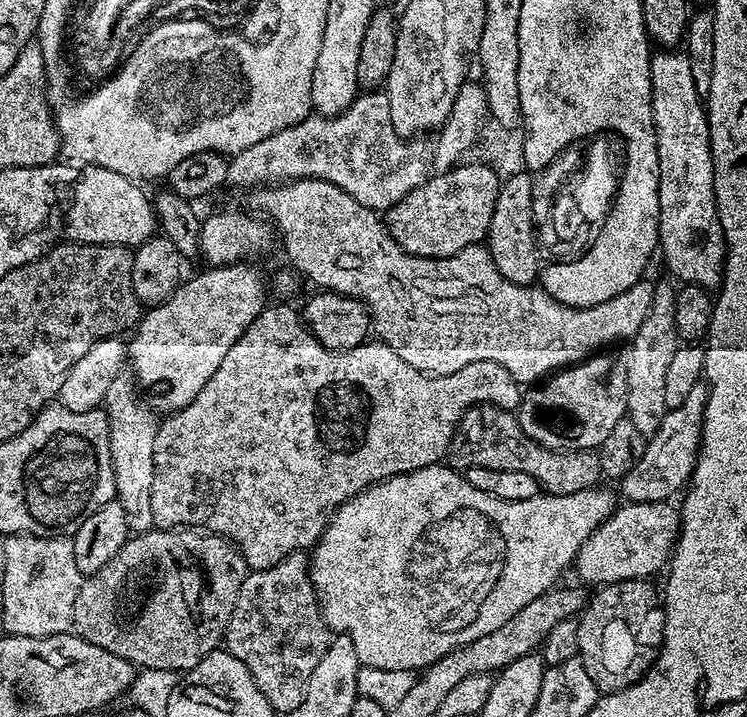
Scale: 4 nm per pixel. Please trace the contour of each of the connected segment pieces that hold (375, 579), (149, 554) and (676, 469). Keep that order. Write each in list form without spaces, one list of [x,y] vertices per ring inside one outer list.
[[[443,463],[431,464],[422,470],[414,470],[406,474],[391,476],[377,484],[371,484],[369,488],[359,492],[354,498],[350,498],[332,516],[328,523],[328,529],[320,535],[320,540],[310,552],[310,575],[312,585],[316,591],[316,597],[320,603],[320,613],[333,633],[343,634],[354,642],[354,650],[358,654],[361,665],[374,666],[378,670],[410,670],[413,674],[429,668],[438,658],[450,654],[458,646],[466,646],[485,634],[491,634],[503,626],[509,618],[514,618],[522,606],[530,606],[534,598],[538,598],[543,592],[557,583],[556,580],[567,568],[573,567],[576,555],[584,543],[612,517],[618,507],[618,496],[605,486],[578,490],[578,494],[562,494],[550,496],[541,494],[522,498],[521,500],[503,500],[497,496],[491,496],[488,492],[478,490],[468,481],[467,475],[461,474],[451,466]]]
[[[156,528],[142,532],[129,538],[122,546],[122,550],[118,550],[118,554],[114,554],[114,558],[110,558],[110,562],[106,562],[106,566],[102,566],[102,570],[91,573],[81,583],[78,598],[74,598],[72,628],[75,635],[82,637],[86,642],[90,642],[94,646],[102,646],[102,650],[110,650],[110,654],[118,654],[118,658],[126,658],[136,665],[137,669],[153,668],[183,674],[194,666],[198,666],[198,662],[202,662],[202,658],[206,658],[221,647],[224,631],[230,622],[230,614],[234,610],[234,602],[238,598],[238,590],[249,571],[249,566],[244,561],[244,555],[240,553],[240,549],[225,536],[218,536],[215,532],[195,528]]]
[[[701,382],[695,384],[690,394],[686,394],[682,406],[667,409],[657,432],[647,437],[644,453],[622,479],[625,501],[637,504],[649,504],[659,500],[668,502],[673,499],[672,495],[676,491],[679,493],[687,485],[700,453],[700,436],[704,432],[704,411],[707,401],[708,385]]]

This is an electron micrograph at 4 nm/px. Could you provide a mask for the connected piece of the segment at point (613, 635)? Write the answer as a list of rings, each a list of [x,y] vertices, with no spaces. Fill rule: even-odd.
[[[647,579],[643,580],[623,580],[617,584],[605,584],[599,589],[600,592],[596,597],[589,599],[584,605],[583,612],[578,617],[578,646],[579,652],[578,659],[586,666],[586,674],[590,674],[590,678],[594,678],[597,689],[601,693],[607,694],[610,692],[617,692],[623,688],[628,688],[631,684],[636,684],[639,680],[647,674],[650,670],[650,666],[656,661],[656,657],[660,655],[660,648],[664,645],[664,606],[662,603],[661,593],[649,582]]]

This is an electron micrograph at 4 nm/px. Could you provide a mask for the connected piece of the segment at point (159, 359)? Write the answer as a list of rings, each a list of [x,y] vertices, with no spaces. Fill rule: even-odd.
[[[237,262],[235,264],[222,264],[219,266],[208,266],[197,274],[193,280],[185,279],[180,287],[176,289],[176,293],[169,300],[149,307],[147,311],[141,315],[138,323],[135,325],[134,331],[131,333],[132,344],[127,345],[126,356],[130,361],[131,370],[136,378],[136,383],[148,396],[151,407],[160,414],[171,414],[182,410],[190,402],[194,402],[194,398],[198,398],[198,390],[202,390],[202,386],[206,386],[206,382],[210,382],[210,378],[214,378],[214,370],[218,370],[218,366],[222,366],[222,358],[226,358],[226,354],[230,351],[230,346],[234,346],[234,342],[238,342],[238,338],[242,338],[242,334],[252,325],[258,318],[258,314],[266,307],[266,299],[264,300],[264,280],[260,277],[260,272],[256,268],[251,268],[251,263]]]

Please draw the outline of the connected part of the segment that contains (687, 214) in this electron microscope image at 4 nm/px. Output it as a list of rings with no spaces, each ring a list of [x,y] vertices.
[[[656,50],[653,51],[650,62],[650,86],[652,87],[652,117],[654,118],[654,130],[658,142],[658,206],[660,207],[660,242],[659,255],[664,255],[664,264],[684,284],[696,284],[700,288],[709,290],[719,289],[720,282],[724,278],[724,231],[722,222],[718,218],[718,206],[714,198],[714,166],[712,165],[712,143],[710,143],[710,130],[708,129],[708,114],[702,98],[694,88],[693,73],[690,71],[690,59],[684,50]]]

